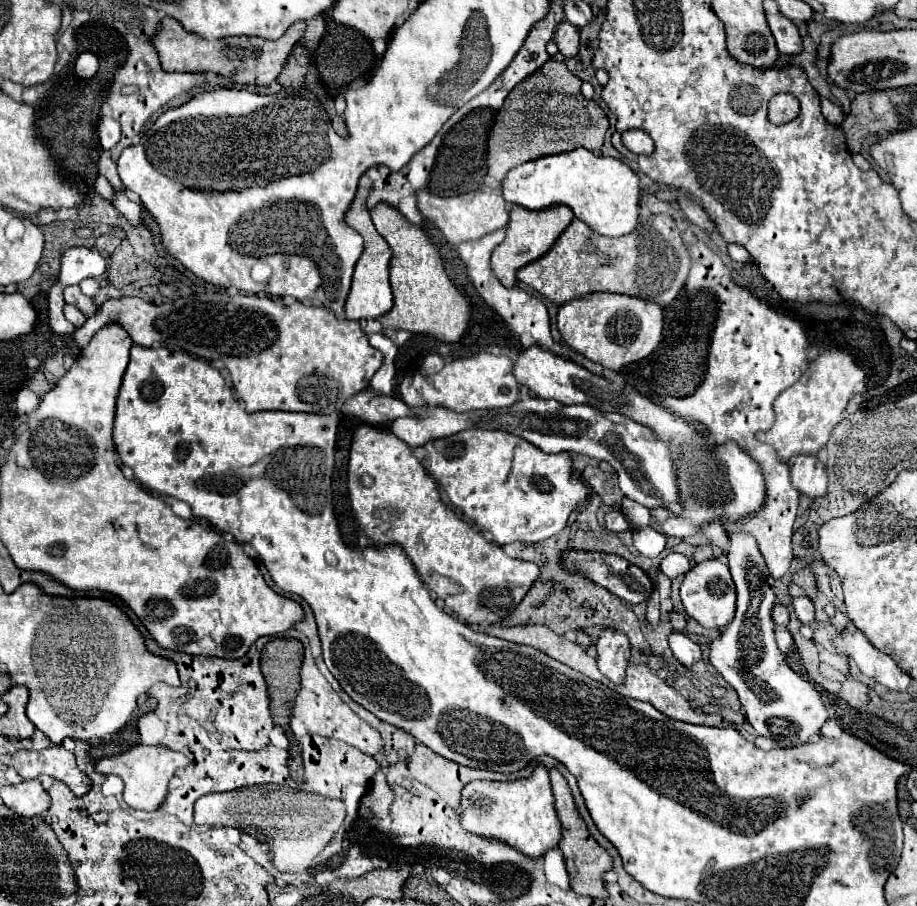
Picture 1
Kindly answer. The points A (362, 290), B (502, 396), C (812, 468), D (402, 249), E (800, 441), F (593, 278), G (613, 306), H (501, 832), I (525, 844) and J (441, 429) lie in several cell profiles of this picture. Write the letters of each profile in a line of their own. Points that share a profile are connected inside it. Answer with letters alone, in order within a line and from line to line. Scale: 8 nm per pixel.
A
B
C
D
E
F
G
H I
J

